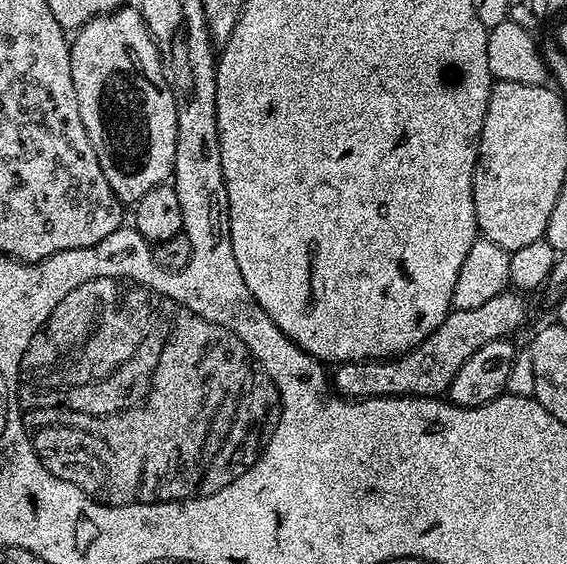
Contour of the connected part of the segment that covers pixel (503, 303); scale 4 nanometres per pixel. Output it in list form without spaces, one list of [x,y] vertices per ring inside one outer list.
[[[514,289],[501,291],[492,301],[472,309],[454,309],[420,345],[393,359],[357,359],[333,368],[332,386],[343,397],[413,395],[433,399],[447,394],[452,379],[478,349],[497,339],[505,339],[526,319],[525,294]]]

